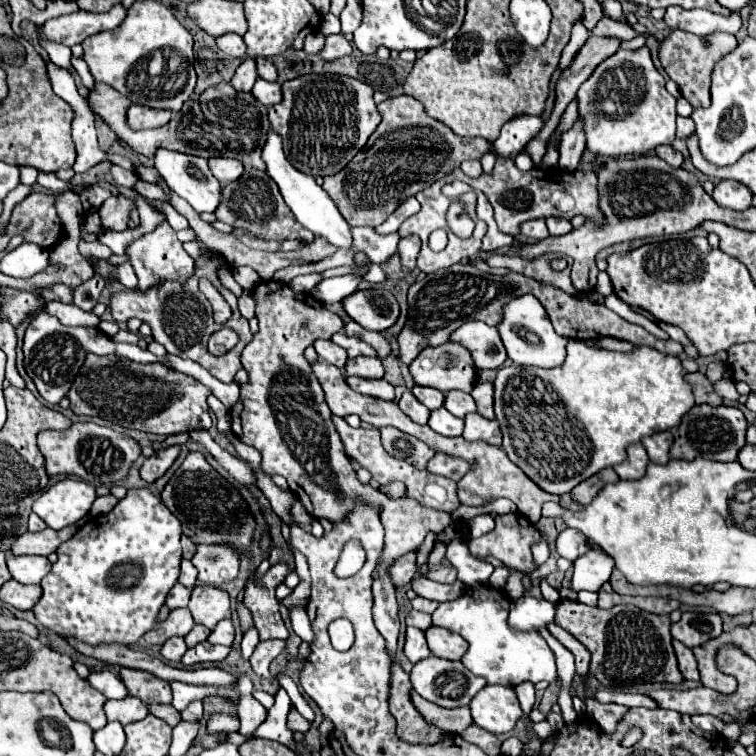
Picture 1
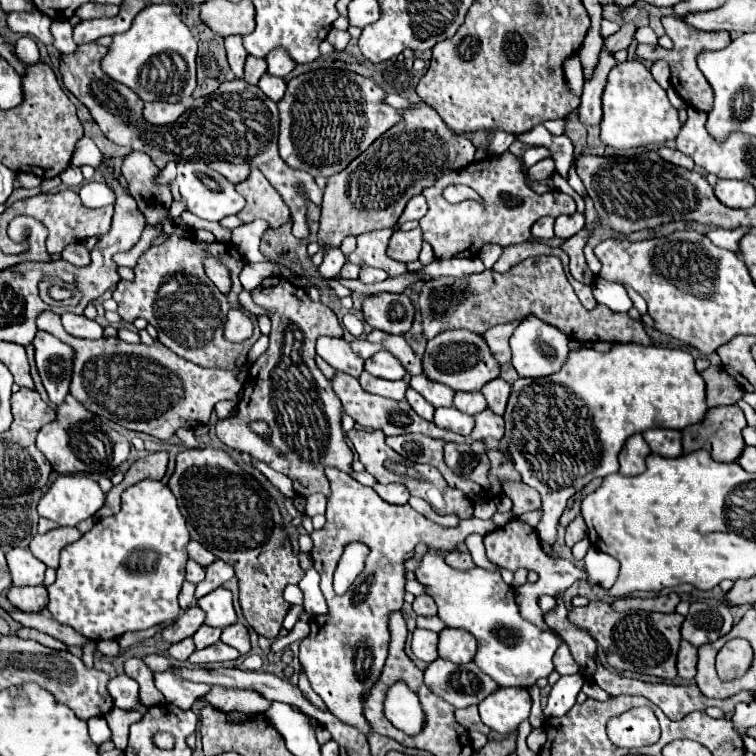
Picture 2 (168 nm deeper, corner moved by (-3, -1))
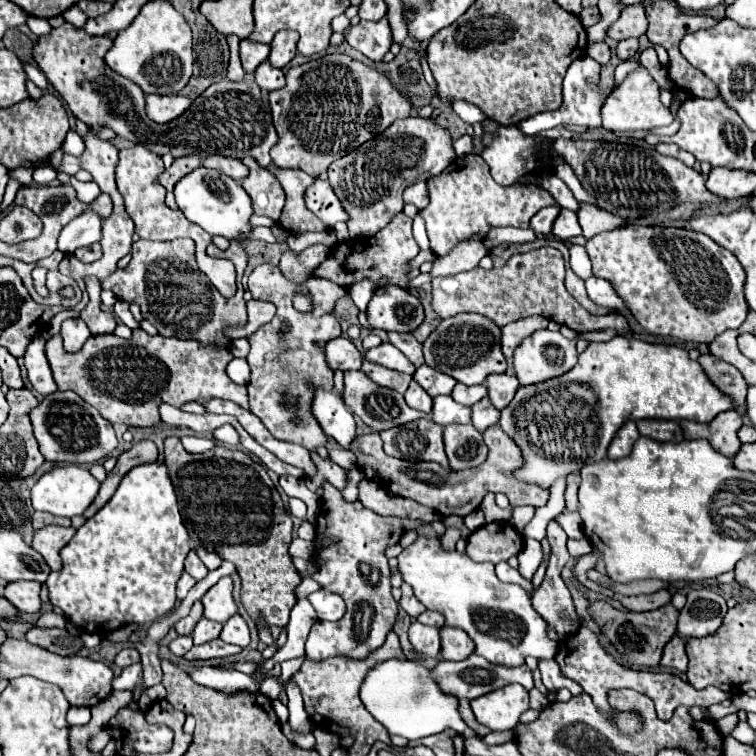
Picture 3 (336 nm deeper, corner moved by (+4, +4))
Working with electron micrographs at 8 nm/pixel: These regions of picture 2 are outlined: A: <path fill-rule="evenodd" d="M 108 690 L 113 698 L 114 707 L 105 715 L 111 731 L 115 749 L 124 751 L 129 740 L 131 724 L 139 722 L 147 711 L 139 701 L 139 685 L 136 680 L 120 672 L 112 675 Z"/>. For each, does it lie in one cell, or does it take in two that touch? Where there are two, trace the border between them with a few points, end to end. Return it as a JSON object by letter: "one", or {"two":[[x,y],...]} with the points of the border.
{"A":{"two":[[114,706],[138,711],[142,715]]}}

